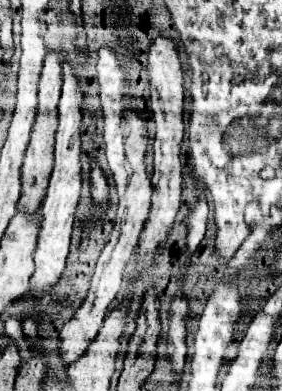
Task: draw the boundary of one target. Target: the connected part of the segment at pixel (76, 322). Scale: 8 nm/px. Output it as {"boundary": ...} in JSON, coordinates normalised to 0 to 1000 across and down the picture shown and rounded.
{"boundary":[[[379,120],[351,130],[344,187],[351,187],[344,192],[344,207],[358,217],[351,248],[358,248],[365,309],[372,309],[372,330],[365,330],[365,350],[372,350],[372,371],[379,371],[372,391],[379,391],[379,412],[387,412],[387,432],[401,442],[408,473],[415,473],[422,535],[415,535],[415,565],[408,565],[408,581],[394,596],[394,616],[372,627],[372,637],[351,652],[337,703],[323,719],[323,739],[316,739],[294,780],[259,806],[259,816],[245,816],[223,831],[223,841],[209,847],[209,867],[216,867],[209,908],[216,908],[230,939],[266,928],[266,918],[280,918],[309,898],[323,867],[337,867],[337,857],[351,852],[351,836],[365,831],[365,816],[372,816],[394,775],[415,765],[443,678],[457,673],[465,652],[486,637],[493,596],[507,591],[507,575],[528,555],[528,524],[535,524],[535,463],[514,437],[514,381],[521,381],[514,309],[486,289],[443,279],[443,269],[472,263],[465,253],[436,248],[436,233],[457,223],[457,207],[443,202],[443,182],[422,171],[415,146]]]}

